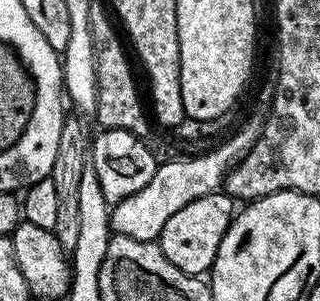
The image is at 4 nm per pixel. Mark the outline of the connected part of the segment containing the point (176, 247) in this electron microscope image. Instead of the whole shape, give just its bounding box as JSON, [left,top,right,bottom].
[156,191,236,275]

